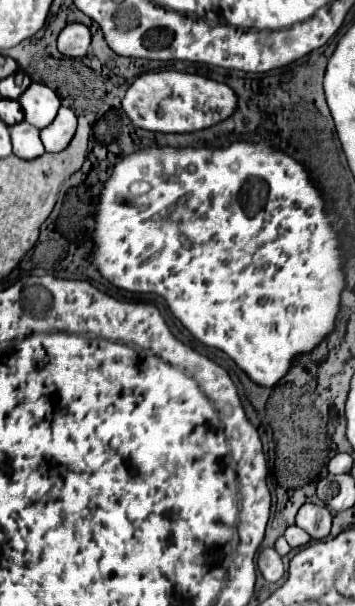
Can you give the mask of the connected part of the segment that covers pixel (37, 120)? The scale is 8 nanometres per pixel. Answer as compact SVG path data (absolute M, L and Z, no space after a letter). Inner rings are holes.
M32 82L28 90L18 98L18 102L22 106L22 112L26 112L24 120L40 130L56 118L56 112L60 108L60 98L56 96L56 92L38 82Z

